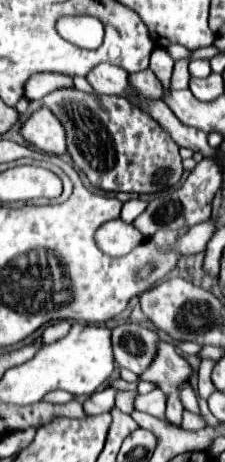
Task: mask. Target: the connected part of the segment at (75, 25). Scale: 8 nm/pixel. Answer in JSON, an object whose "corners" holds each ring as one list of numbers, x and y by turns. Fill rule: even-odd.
{"corners":[[60,17,56,31,62,39,82,49,98,49,104,39,104,25,95,17]]}

